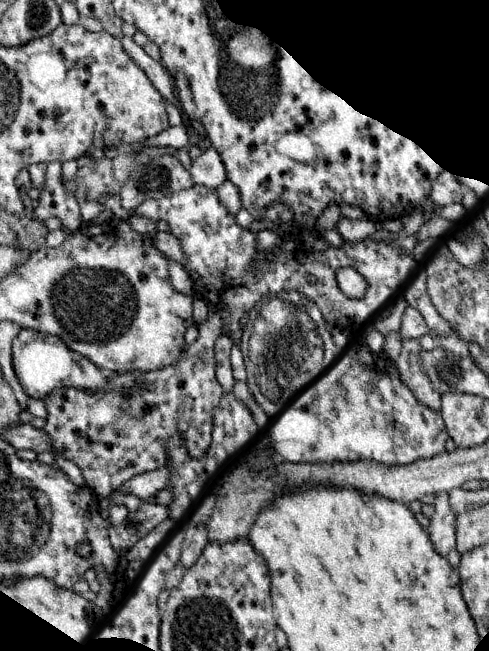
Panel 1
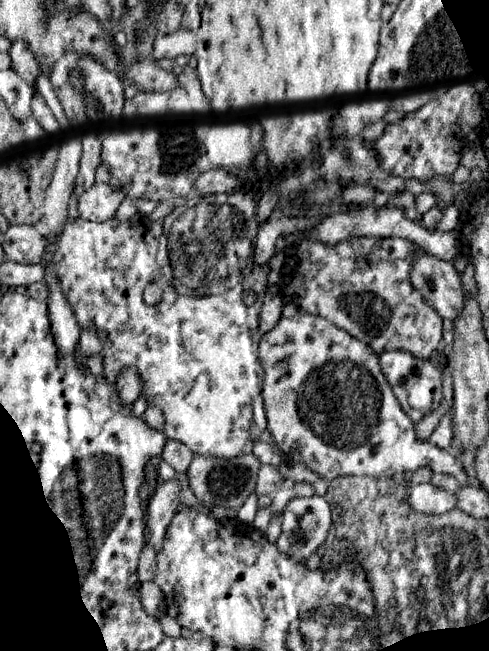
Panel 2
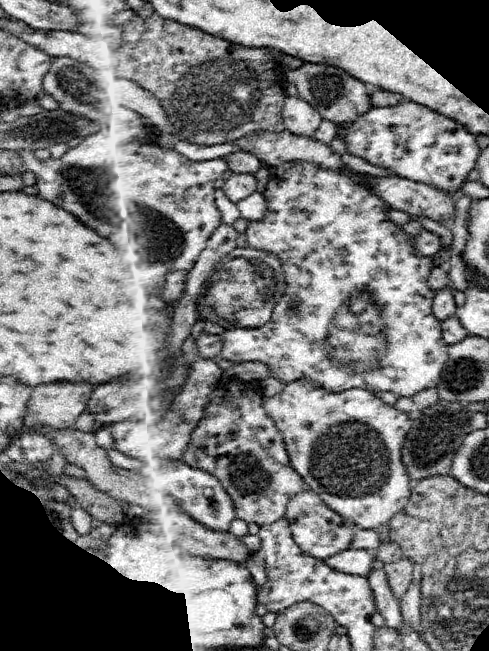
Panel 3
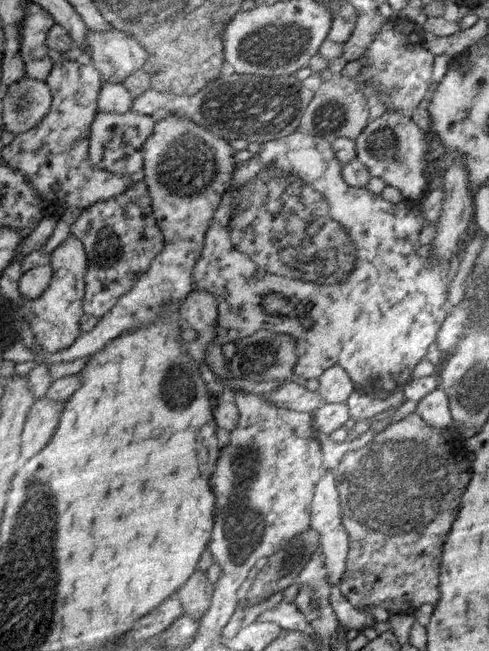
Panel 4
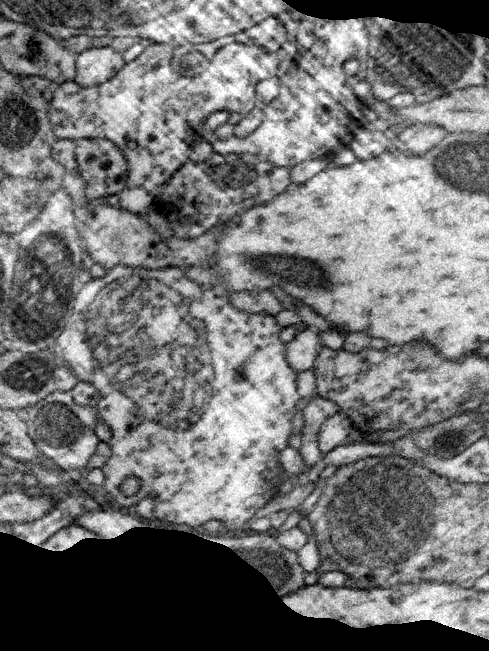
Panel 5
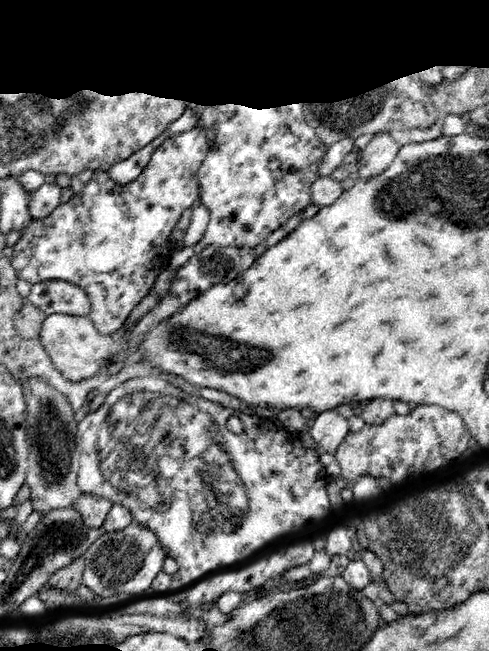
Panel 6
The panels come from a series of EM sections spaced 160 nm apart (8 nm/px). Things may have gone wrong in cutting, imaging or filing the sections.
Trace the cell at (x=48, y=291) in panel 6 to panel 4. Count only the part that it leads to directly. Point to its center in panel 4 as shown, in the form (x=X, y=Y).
(x=117, y=141)

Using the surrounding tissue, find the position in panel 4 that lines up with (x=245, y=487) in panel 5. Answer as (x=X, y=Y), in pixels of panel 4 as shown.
(x=402, y=346)

